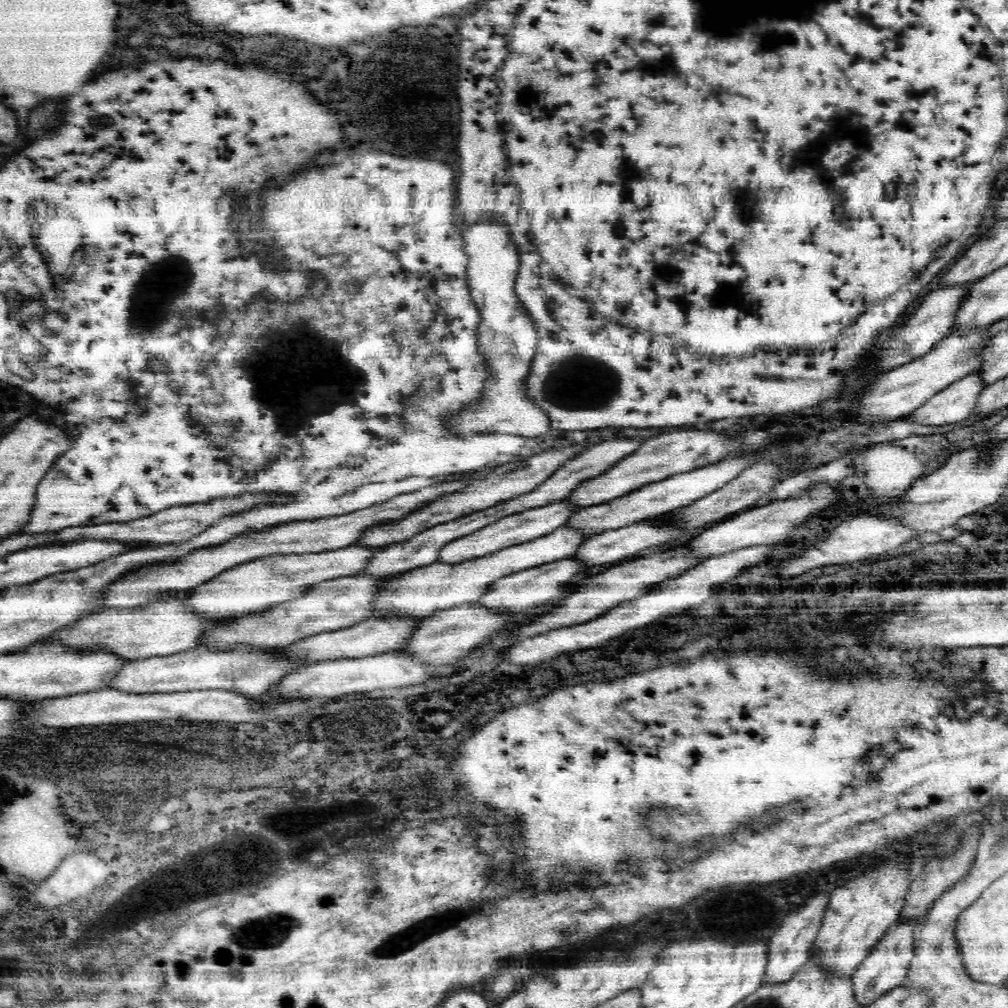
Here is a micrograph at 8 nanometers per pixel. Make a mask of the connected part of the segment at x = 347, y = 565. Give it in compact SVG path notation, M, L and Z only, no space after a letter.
M352 545L319 553L265 556L235 566L189 590L186 607L200 615L230 617L260 611L266 606L300 598L308 586L344 576L356 576L368 566L378 547Z

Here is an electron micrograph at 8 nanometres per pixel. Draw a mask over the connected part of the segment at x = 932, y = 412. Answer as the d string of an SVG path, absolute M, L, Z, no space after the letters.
M973 371L942 389L908 416L916 423L932 426L964 421L974 412L974 406L984 390L984 385L982 373Z

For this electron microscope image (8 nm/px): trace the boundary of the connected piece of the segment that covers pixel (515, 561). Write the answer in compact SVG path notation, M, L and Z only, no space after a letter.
M560 527L530 542L509 546L498 552L482 558L475 558L456 564L446 564L440 561L428 566L416 567L402 573L392 575L392 578L378 582L378 596L374 602L374 616L408 615L416 619L431 617L436 611L452 608L464 603L473 603L485 593L492 582L499 578L526 570L534 566L567 559L591 537L592 534L582 533L572 527Z

